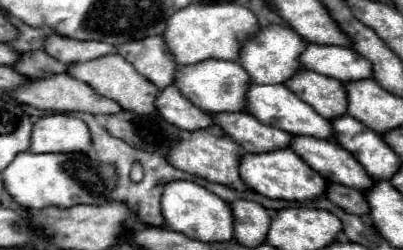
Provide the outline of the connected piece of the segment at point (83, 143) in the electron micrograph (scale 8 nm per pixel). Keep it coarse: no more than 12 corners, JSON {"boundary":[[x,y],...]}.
{"boundary":[[50,113],[32,125],[32,153],[88,153],[88,127]]}

